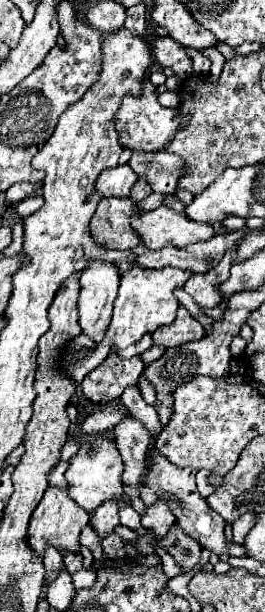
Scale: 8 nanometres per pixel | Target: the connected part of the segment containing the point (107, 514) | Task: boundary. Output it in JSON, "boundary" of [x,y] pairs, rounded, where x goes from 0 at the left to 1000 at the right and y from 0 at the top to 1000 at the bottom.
{"boundary":[[[400,819],[355,835],[347,858],[362,861],[362,871],[377,881],[408,877],[423,864],[445,858],[445,822],[438,819]]]}

